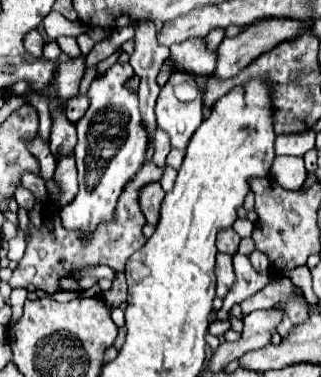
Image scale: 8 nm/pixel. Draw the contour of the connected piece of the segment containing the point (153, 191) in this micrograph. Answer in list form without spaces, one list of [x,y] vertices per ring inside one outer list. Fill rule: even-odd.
[[[149,183],[147,187],[143,187],[143,191],[139,191],[139,207],[149,225],[157,225],[163,197],[165,191],[161,189],[159,183]]]

